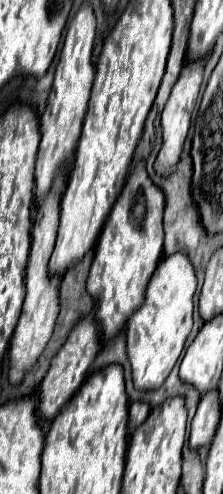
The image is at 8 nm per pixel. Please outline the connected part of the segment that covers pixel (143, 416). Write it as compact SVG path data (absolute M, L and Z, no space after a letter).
M131 402L131 406L129 406L129 432L135 432L135 428L147 420L149 410L151 408L147 402Z

